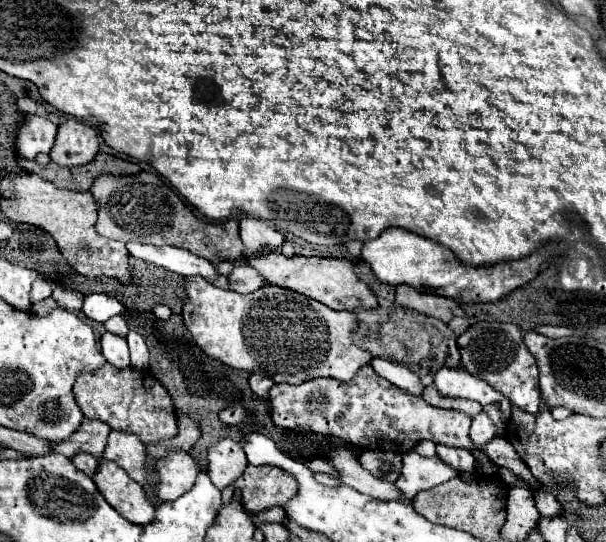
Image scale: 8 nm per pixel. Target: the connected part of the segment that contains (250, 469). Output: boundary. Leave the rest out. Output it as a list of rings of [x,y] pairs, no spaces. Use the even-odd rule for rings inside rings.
[[[247,465],[243,477],[237,479],[235,485],[243,489],[243,505],[251,513],[259,513],[275,505],[285,505],[297,495],[299,489],[293,475],[273,465]]]

